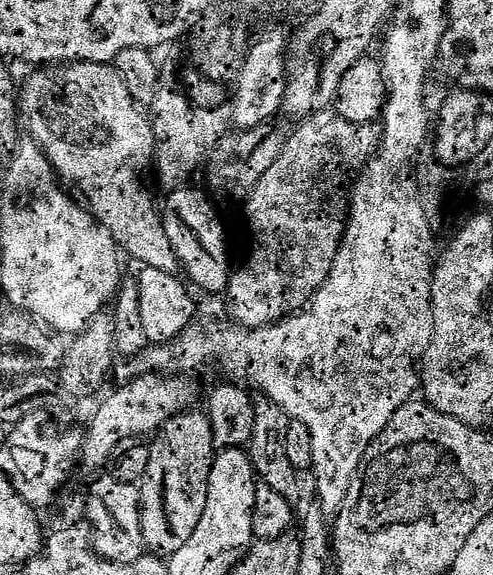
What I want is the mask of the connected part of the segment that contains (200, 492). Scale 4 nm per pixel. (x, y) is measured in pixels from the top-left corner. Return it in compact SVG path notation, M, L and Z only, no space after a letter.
M195 410L173 415L152 436L147 469L139 480L143 541L150 552L165 557L191 537L195 525L199 525L199 517L203 517L203 505L207 501L207 477L213 464L215 444L208 418Z

